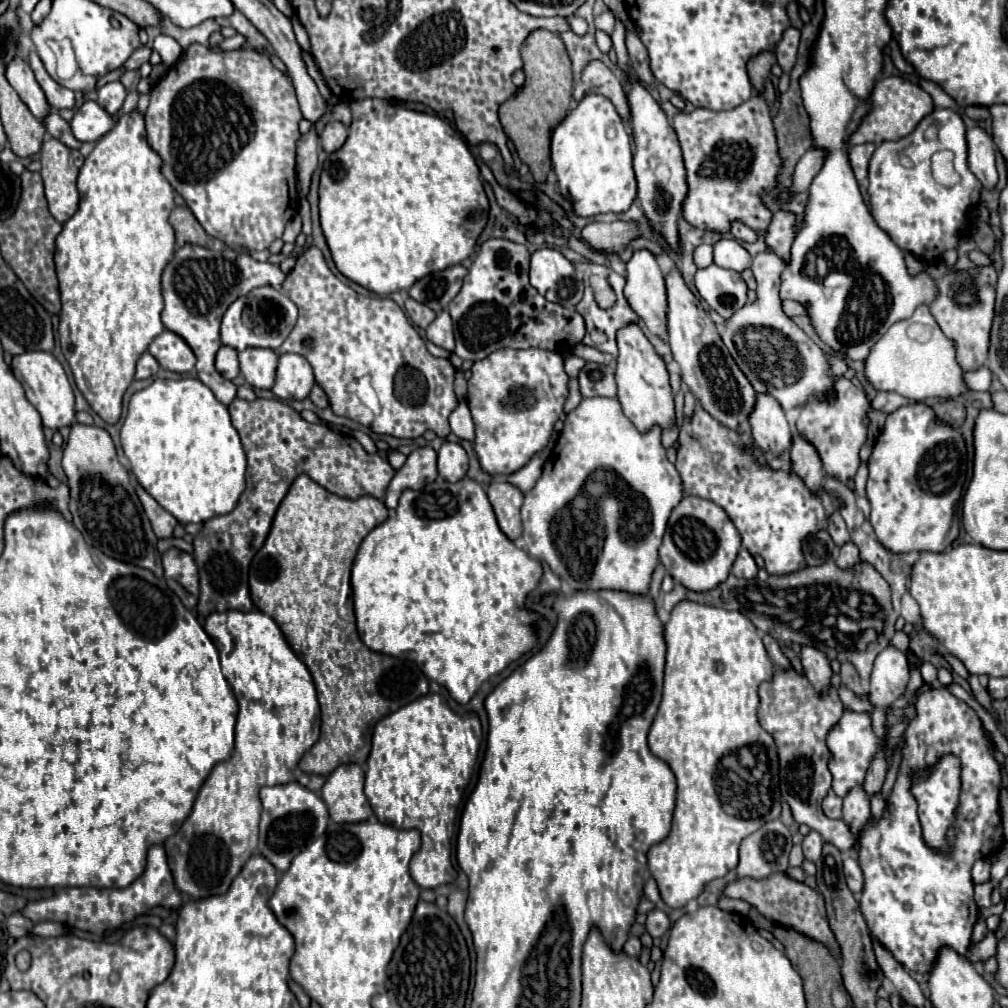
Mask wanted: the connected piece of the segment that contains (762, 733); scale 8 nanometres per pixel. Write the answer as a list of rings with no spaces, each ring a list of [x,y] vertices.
[[[680,602],[678,606],[674,606],[668,624],[664,626],[664,640],[666,640],[666,676],[664,676],[664,692],[662,692],[662,702],[660,702],[660,710],[652,722],[652,728],[648,732],[648,746],[650,752],[658,758],[662,758],[674,772],[676,780],[678,780],[678,798],[676,798],[676,810],[674,810],[674,818],[672,818],[672,830],[668,834],[668,838],[664,838],[662,842],[654,844],[648,850],[648,868],[652,872],[652,876],[658,882],[662,900],[670,906],[670,908],[682,908],[686,906],[686,902],[690,902],[692,898],[696,898],[704,886],[714,880],[714,878],[722,878],[728,870],[736,868],[738,864],[738,846],[740,842],[756,832],[758,828],[762,828],[766,822],[780,818],[782,812],[782,794],[780,794],[780,762],[778,762],[778,748],[774,738],[760,726],[758,720],[758,706],[760,706],[760,696],[758,696],[758,688],[762,682],[772,680],[774,676],[774,664],[762,644],[760,632],[756,630],[756,626],[752,626],[752,622],[748,622],[748,618],[744,618],[744,614],[740,612],[730,612],[724,608],[714,608],[714,606],[704,606],[704,604],[696,604],[696,602]]]

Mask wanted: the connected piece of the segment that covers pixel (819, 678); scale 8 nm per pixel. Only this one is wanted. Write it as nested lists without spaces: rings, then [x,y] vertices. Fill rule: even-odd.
[[[802,646],[800,660],[802,660],[806,676],[812,682],[812,686],[816,688],[816,692],[818,694],[826,692],[830,688],[830,678],[832,678],[832,668],[830,668],[828,658],[812,646]]]

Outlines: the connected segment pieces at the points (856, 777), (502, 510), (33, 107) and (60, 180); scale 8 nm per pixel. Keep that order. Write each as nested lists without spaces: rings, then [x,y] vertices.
[[[846,710],[844,716],[840,718],[840,722],[828,734],[828,748],[832,752],[832,758],[830,758],[830,764],[828,764],[828,768],[832,772],[832,790],[836,792],[836,796],[844,798],[852,786],[864,782],[864,774],[866,774],[866,768],[868,768],[872,756],[882,748],[886,750],[886,740],[880,740],[872,732],[868,712],[856,714],[856,712]]]
[[[492,482],[486,492],[502,532],[510,540],[518,540],[522,536],[522,522],[520,522],[520,508],[524,500],[522,490],[510,482]]]
[[[14,58],[6,66],[6,78],[12,84],[12,88],[18,92],[22,102],[30,108],[30,112],[38,120],[44,120],[50,114],[50,104],[48,104],[40,84],[36,82],[32,68],[22,58]]]
[[[50,138],[48,142],[42,144],[40,162],[42,162],[40,174],[44,182],[48,208],[52,216],[60,224],[64,224],[78,210],[80,194],[76,188],[76,178],[84,164],[84,158],[78,150],[68,148],[56,138]]]

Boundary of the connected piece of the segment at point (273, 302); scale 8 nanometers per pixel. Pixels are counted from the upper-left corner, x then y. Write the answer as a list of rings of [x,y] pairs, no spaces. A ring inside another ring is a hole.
[[[272,286],[254,288],[252,292],[248,292],[246,296],[240,296],[236,302],[230,304],[230,308],[222,318],[220,338],[222,338],[222,344],[232,346],[234,350],[244,350],[246,346],[276,350],[292,332],[296,318],[298,318],[298,308],[288,296],[274,290]]]

